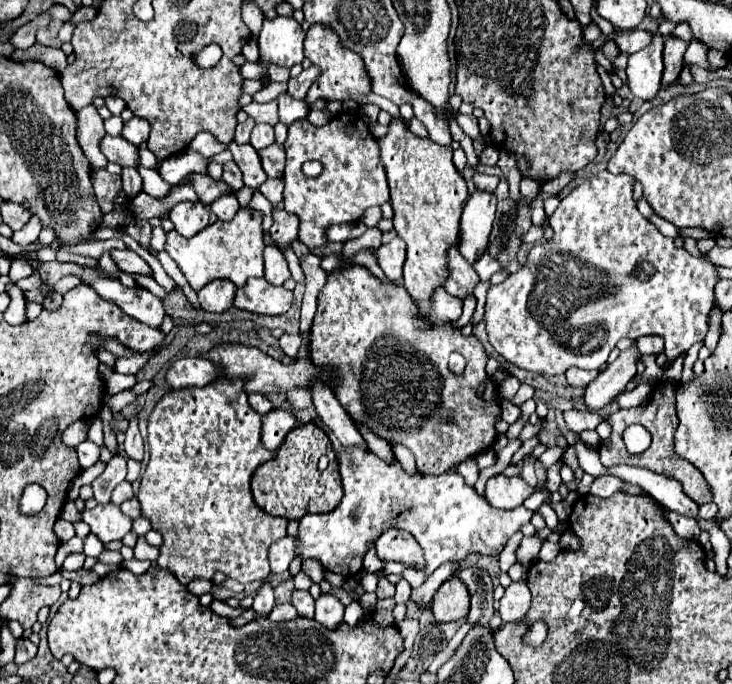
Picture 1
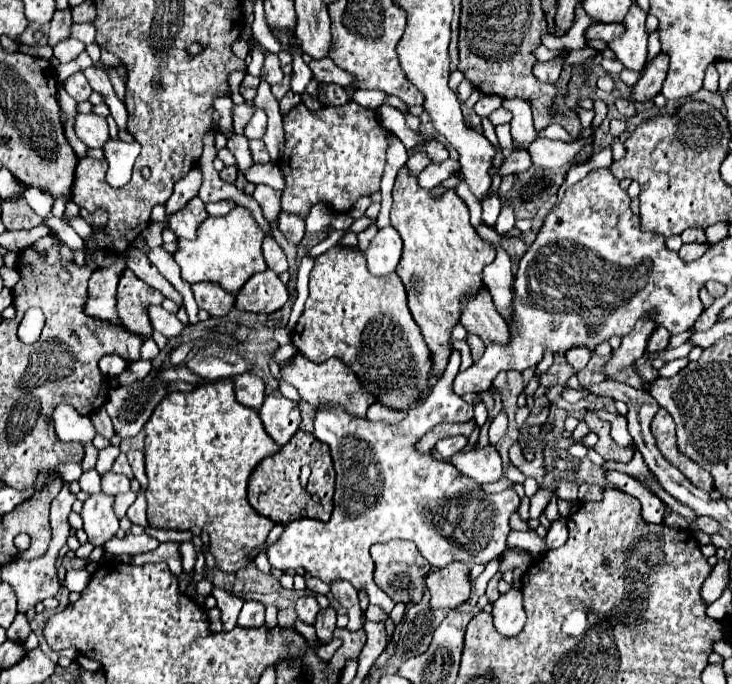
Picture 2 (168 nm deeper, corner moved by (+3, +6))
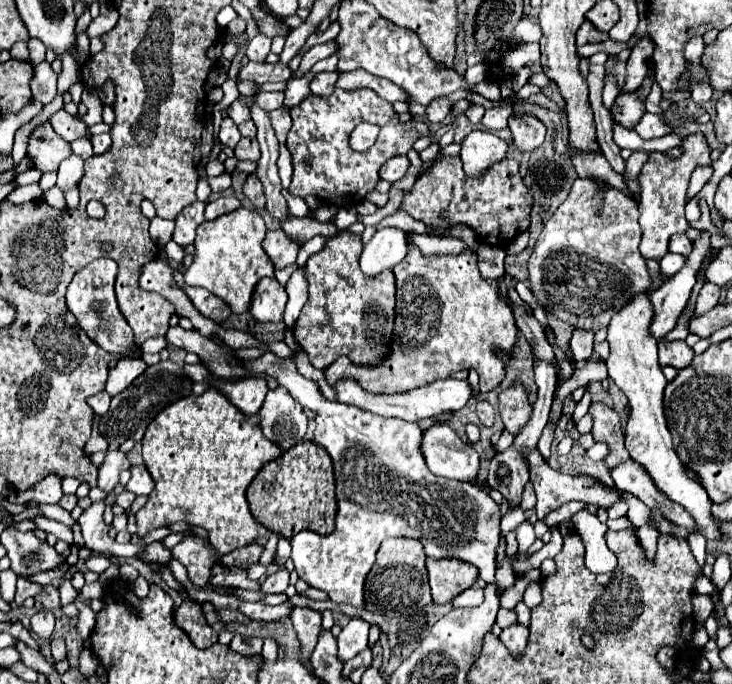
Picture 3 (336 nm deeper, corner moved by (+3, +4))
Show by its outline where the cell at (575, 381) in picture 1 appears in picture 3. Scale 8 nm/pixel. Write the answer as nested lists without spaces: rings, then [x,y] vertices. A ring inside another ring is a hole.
[[[574,329],[574,335],[570,339],[570,351],[574,355],[574,361],[588,361],[590,359],[590,355],[592,355],[592,339],[594,339],[592,331]]]

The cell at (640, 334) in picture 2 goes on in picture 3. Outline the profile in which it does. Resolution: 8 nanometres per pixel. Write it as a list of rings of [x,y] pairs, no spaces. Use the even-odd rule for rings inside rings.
[[[704,231],[702,237],[694,241],[694,251],[688,255],[688,263],[674,277],[670,277],[662,287],[658,287],[656,291],[650,291],[654,317],[648,329],[654,339],[662,339],[674,329],[680,313],[684,311],[688,303],[690,291],[696,285],[696,271],[708,247],[710,247],[710,233]]]

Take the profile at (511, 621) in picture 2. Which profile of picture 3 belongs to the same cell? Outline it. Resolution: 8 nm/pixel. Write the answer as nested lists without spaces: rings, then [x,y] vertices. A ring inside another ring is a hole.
[[[514,623],[512,627],[502,629],[502,633],[498,637],[510,649],[512,655],[520,655],[526,647],[526,641],[528,641],[528,627],[524,627],[520,623]]]

